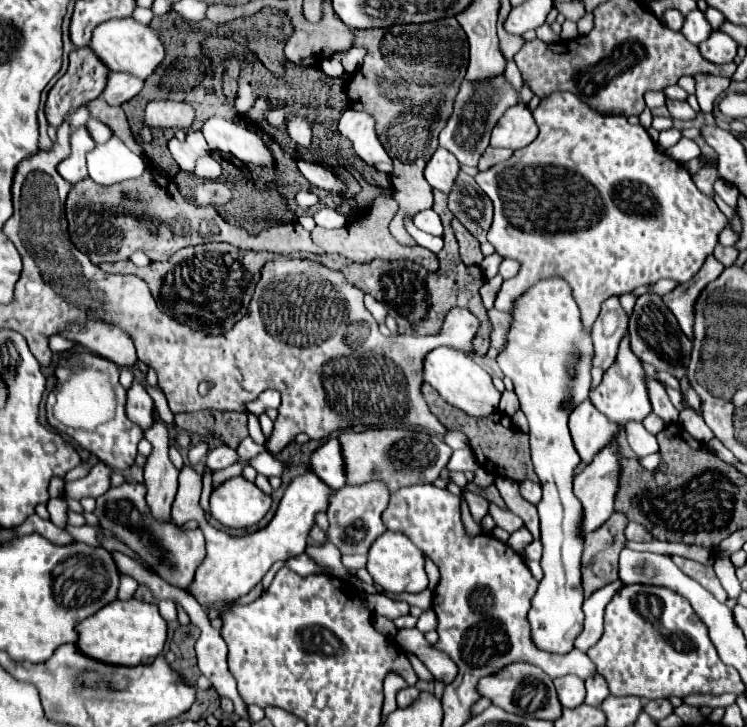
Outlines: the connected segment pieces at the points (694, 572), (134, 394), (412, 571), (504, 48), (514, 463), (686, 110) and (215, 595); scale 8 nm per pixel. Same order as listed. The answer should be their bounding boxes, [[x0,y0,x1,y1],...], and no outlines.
[[673,556,727,602],[125,382,155,432],[367,532,429,594],[497,26,521,60],[423,384,539,484],[667,100,695,120],[189,472,331,610]]

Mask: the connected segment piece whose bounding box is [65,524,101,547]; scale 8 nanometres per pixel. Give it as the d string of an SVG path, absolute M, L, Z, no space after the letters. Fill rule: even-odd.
M87 524L81 527L67 525L65 530L69 532L77 541L84 542L93 547L98 547L101 545L97 538L95 529Z

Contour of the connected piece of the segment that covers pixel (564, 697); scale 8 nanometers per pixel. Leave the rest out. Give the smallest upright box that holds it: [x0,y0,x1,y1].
[553,676,585,708]

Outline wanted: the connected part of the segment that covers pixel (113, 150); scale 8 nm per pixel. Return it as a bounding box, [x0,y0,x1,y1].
[87,136,145,186]

